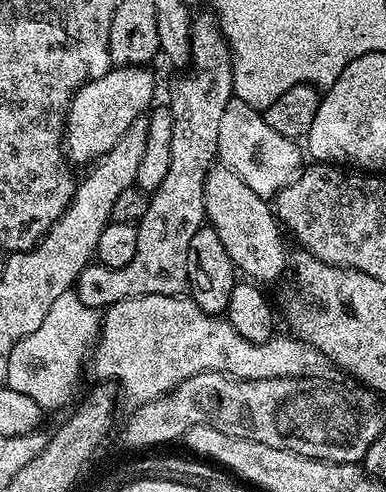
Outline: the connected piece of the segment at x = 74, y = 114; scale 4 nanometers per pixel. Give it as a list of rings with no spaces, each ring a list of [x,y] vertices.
[[[122,65],[107,75],[86,80],[84,85],[79,86],[65,113],[63,138],[63,152],[74,166],[88,166],[104,157],[111,147],[115,147],[115,143],[119,143],[119,139],[123,139],[127,127],[146,114],[154,104],[153,92],[157,89],[157,81],[151,70],[143,65]]]

